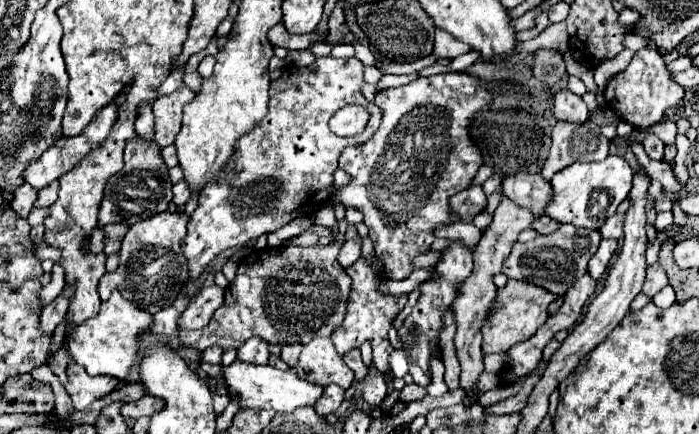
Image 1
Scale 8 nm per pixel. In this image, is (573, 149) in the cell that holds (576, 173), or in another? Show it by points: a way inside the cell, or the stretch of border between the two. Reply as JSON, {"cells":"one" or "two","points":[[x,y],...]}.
{"cells":"two","points":[[550,182],[557,172],[571,164],[575,164],[575,162],[603,161],[610,154]]}

